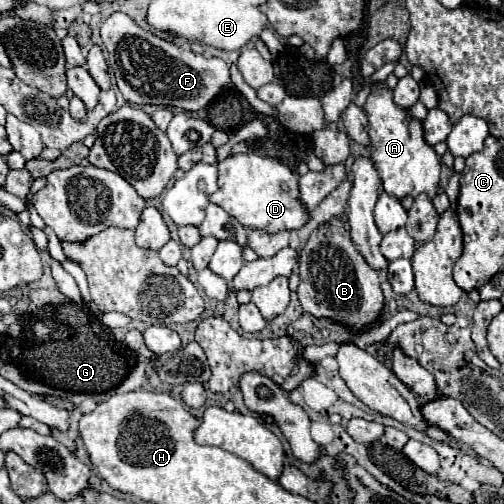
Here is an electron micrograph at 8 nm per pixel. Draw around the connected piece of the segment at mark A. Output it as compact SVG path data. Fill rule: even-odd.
M377 82L371 86L363 110L369 120L367 128L371 138L371 162L379 172L383 190L399 200L407 194L417 196L421 192L433 198L439 186L441 162L433 146L427 144L423 138L423 122L413 118L407 108L401 108L393 102L393 90L387 88L385 82Z

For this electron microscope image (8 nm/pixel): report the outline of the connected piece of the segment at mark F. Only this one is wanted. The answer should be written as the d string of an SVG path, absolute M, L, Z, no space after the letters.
M115 12L107 18L101 26L101 38L109 52L109 66L117 86L129 104L175 106L193 112L205 108L219 92L233 88L225 60L179 48L173 42L143 30L123 12Z

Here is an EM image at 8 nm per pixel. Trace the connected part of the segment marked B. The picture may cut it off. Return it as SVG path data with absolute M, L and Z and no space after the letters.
M321 224L313 230L299 258L299 278L299 302L313 318L329 318L357 334L365 334L381 324L385 304L381 276L363 260L351 238L341 234L335 226Z

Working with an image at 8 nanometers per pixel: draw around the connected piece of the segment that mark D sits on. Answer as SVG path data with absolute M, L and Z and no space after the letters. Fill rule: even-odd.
M247 152L233 154L221 160L217 168L219 190L209 196L209 202L221 206L245 228L255 228L273 234L281 230L299 230L309 222L311 214L305 212L305 208L301 208L301 196L297 192L299 176L283 162L255 152Z

